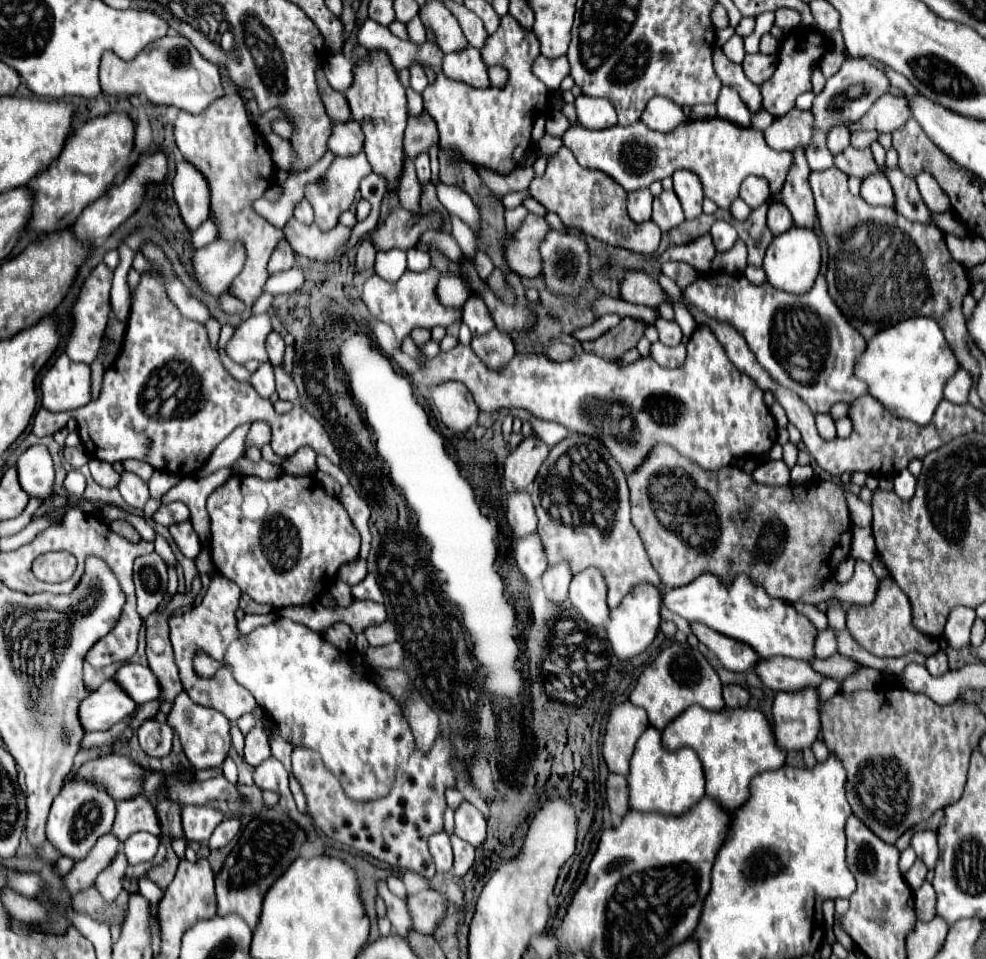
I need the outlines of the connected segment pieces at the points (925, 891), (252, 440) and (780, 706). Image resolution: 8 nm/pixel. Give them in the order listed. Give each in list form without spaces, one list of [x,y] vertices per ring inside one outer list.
[[[923,882],[919,890],[915,890],[915,912],[919,920],[931,920],[935,916],[935,890],[931,882]]]
[[[253,422],[249,432],[247,432],[247,438],[245,438],[245,448],[251,448],[251,446],[261,448],[261,446],[265,446],[271,440],[269,436],[271,436],[271,430],[269,430],[269,426],[265,422]]]
[[[801,690],[793,694],[775,694],[773,700],[773,736],[777,748],[799,752],[809,748],[821,730],[817,690]]]

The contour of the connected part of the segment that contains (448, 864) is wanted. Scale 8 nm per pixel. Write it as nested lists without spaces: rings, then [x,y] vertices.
[[[445,832],[431,834],[429,838],[429,852],[435,860],[437,872],[449,872],[453,868],[453,852],[451,852],[451,842]]]

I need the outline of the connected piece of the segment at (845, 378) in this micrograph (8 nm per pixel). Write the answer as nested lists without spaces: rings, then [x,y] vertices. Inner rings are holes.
[[[707,272],[683,290],[683,296],[701,312],[709,314],[709,318],[727,322],[745,336],[747,346],[765,372],[779,386],[799,394],[815,414],[829,412],[837,402],[853,402],[869,394],[865,382],[853,374],[853,366],[865,352],[867,342],[829,298],[823,274],[817,276],[809,292],[789,294],[769,286],[769,282],[751,284],[745,276]],[[717,276],[725,276],[725,282],[721,284]]]

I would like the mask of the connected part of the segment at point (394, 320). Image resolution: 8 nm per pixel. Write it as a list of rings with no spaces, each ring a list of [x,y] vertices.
[[[433,264],[425,272],[405,270],[403,278],[399,278],[397,282],[385,282],[383,278],[377,278],[377,274],[373,274],[371,278],[367,278],[361,298],[373,316],[377,316],[381,322],[393,328],[395,338],[401,344],[411,334],[413,328],[427,328],[427,330],[435,326],[447,328],[455,324],[457,320],[461,320],[461,308],[445,306],[439,302],[439,296],[435,290],[439,284],[439,278],[441,278],[441,272]]]

